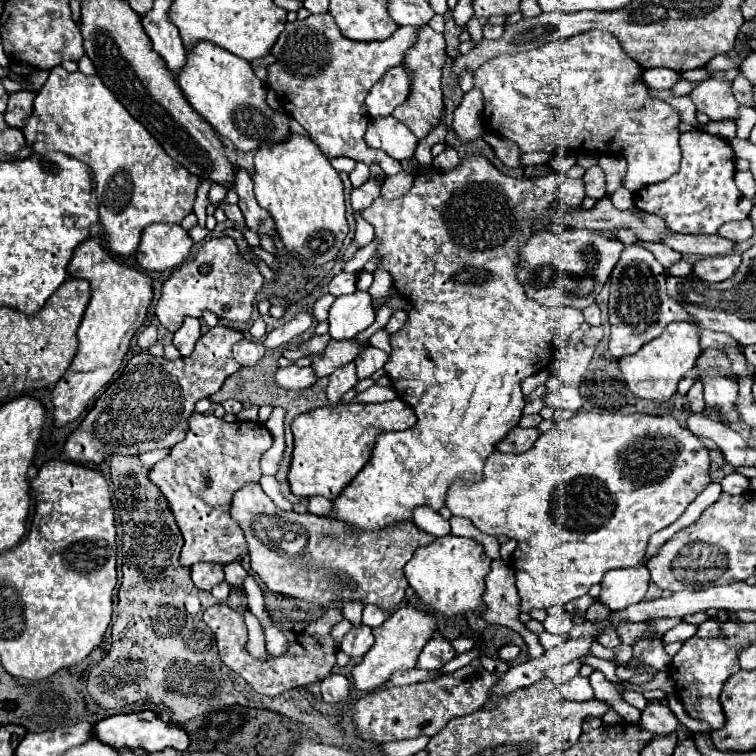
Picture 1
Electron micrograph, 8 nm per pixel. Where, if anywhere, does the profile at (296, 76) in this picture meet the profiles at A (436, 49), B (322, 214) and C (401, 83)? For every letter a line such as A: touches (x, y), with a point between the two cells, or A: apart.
A: touches (410, 45)
B: touches (319, 148)
C: touches (372, 87)

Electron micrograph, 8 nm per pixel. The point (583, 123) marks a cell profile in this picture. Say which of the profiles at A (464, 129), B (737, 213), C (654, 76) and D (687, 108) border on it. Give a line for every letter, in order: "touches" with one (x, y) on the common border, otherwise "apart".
A: touches (482, 104)
B: touches (671, 174)
C: touches (644, 81)
D: touches (667, 103)

